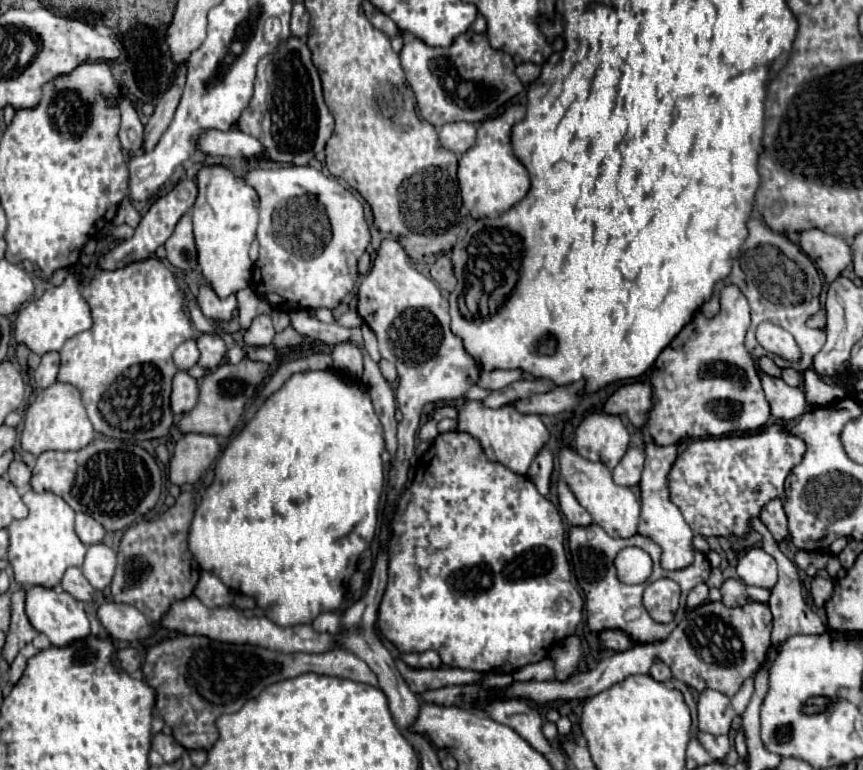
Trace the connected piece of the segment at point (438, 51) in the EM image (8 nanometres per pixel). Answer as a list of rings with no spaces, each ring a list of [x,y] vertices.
[[[473,30],[457,36],[457,40],[447,48],[425,46],[413,36],[405,38],[399,56],[407,82],[415,92],[419,112],[435,128],[441,128],[441,124],[447,122],[483,122],[499,116],[507,102],[523,90],[523,84],[513,72],[513,58],[507,52],[493,50],[487,34],[477,34]]]

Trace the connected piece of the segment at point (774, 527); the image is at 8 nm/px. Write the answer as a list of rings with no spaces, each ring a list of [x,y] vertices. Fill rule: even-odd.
[[[773,500],[769,502],[763,510],[761,510],[761,522],[769,528],[769,532],[773,534],[773,538],[777,542],[783,542],[789,536],[789,528],[787,528],[787,516],[783,510],[783,502],[781,500]]]

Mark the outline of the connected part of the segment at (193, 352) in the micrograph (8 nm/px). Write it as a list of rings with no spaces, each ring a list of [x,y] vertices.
[[[195,340],[183,342],[183,344],[173,352],[173,360],[175,360],[175,364],[177,364],[179,370],[189,370],[191,366],[195,366],[197,360],[199,360],[199,350],[197,350]]]

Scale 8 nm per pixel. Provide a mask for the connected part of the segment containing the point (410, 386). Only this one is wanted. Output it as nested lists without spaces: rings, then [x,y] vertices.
[[[385,238],[381,242],[373,266],[359,286],[357,298],[357,312],[363,322],[375,332],[381,356],[393,362],[399,372],[395,398],[397,408],[403,414],[403,422],[399,422],[397,428],[399,450],[395,466],[389,474],[387,488],[387,500],[397,502],[407,482],[409,460],[415,454],[415,434],[421,424],[423,404],[437,400],[461,400],[469,386],[477,382],[481,368],[463,350],[463,342],[455,334],[451,334],[447,300],[443,298],[439,286],[409,264],[407,254],[397,240]]]

